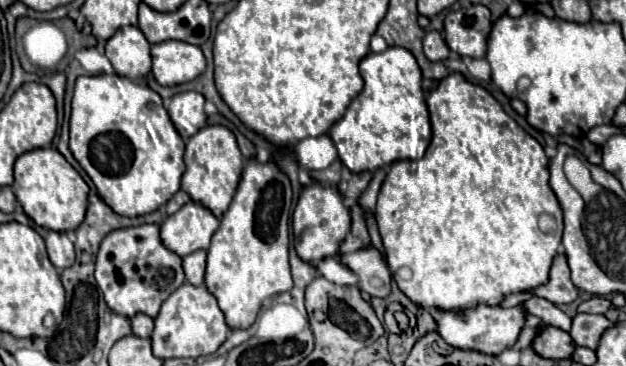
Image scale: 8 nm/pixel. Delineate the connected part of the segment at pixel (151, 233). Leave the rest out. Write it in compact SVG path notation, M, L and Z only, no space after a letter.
M157 224L121 228L113 230L101 242L95 262L95 280L105 296L107 306L113 312L123 314L127 318L133 318L137 312L143 312L155 318L163 300L167 300L171 292L185 282L185 272L181 264L183 258L161 244Z

